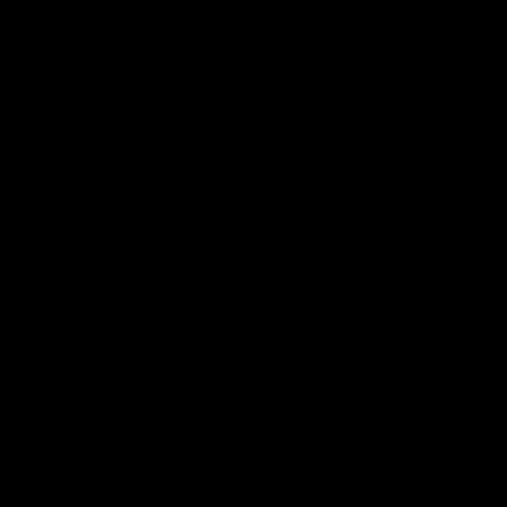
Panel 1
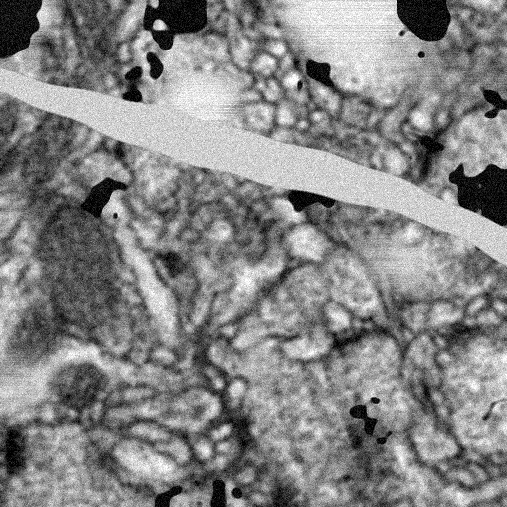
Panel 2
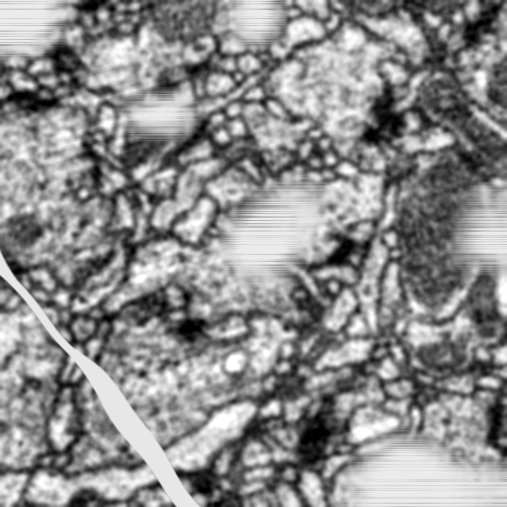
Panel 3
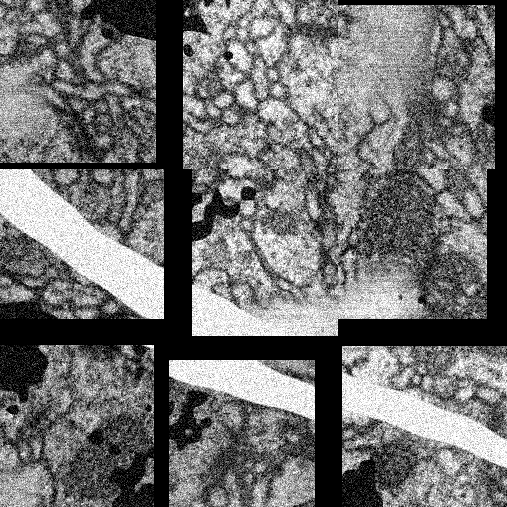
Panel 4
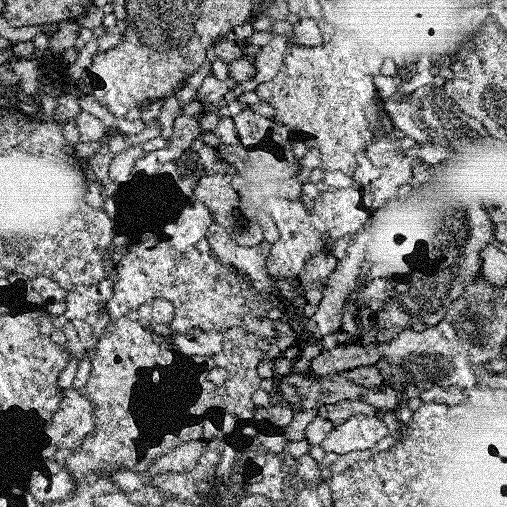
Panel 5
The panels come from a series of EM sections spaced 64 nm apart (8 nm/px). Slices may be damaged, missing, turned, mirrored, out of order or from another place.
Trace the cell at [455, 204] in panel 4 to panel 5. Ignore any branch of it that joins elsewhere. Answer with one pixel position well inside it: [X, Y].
[496, 267]

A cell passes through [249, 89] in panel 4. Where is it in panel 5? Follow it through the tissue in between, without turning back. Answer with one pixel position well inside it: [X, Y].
[226, 131]

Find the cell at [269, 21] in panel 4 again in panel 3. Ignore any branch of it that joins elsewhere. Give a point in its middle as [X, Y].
[231, 45]

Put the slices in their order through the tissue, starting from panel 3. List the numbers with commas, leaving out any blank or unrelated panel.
3, 5, 2, 4

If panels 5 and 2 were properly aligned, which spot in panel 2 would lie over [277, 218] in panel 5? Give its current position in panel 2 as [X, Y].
[221, 239]

